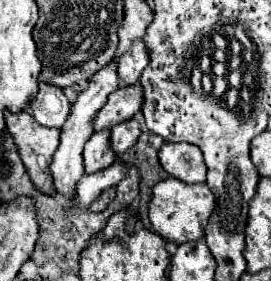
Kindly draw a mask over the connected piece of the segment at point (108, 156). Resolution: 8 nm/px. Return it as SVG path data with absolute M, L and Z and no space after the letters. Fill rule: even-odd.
M110 131L94 133L88 139L88 143L84 147L84 169L86 169L86 173L96 173L96 171L112 165L114 153L112 153L108 141L110 141Z

